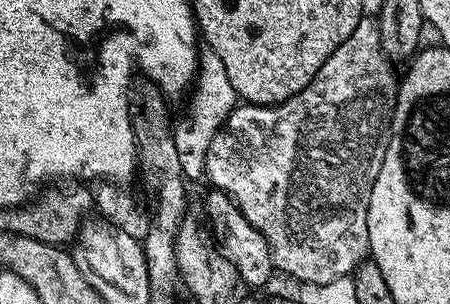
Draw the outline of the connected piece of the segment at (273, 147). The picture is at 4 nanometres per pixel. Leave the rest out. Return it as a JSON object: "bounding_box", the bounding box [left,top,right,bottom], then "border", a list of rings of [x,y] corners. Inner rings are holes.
{"bounding_box":[204,19,398,285],"border":[[[361,19],[358,27],[350,35],[350,39],[342,42],[338,48],[322,63],[322,67],[310,79],[308,86],[302,91],[298,91],[290,99],[286,99],[280,105],[250,105],[247,103],[237,104],[236,110],[224,120],[224,125],[210,139],[210,145],[206,151],[204,163],[204,177],[209,181],[212,189],[221,189],[226,196],[231,197],[237,206],[246,208],[247,216],[256,217],[257,234],[261,234],[268,245],[268,252],[271,256],[271,264],[281,269],[284,273],[289,273],[296,280],[296,283],[305,285],[321,285],[322,283],[334,283],[334,279],[347,277],[356,271],[357,265],[361,264],[369,256],[368,251],[368,204],[370,194],[368,194],[368,177],[340,177],[340,173],[348,173],[348,165],[352,161],[360,161],[360,157],[348,157],[352,153],[352,145],[356,145],[356,137],[360,137],[360,113],[368,113],[368,129],[380,129],[380,117],[384,117],[384,97],[388,93],[396,93],[398,88],[397,74],[392,74],[392,65],[381,46],[380,27],[375,20]],[[340,161],[348,161],[344,169],[340,169]]]}

